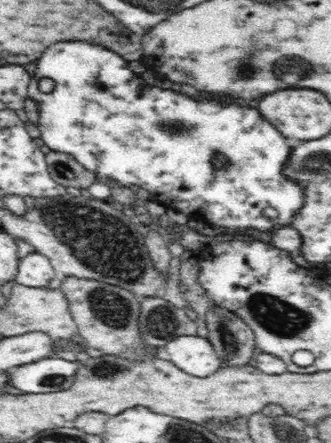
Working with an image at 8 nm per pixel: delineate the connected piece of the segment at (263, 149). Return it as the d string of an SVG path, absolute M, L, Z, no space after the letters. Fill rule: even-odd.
M61 41L61 43L53 43L51 47L45 49L45 55L37 61L37 69L35 69L34 80L29 82L28 97L33 101L37 101L39 120L36 126L39 129L40 137L44 144L49 147L50 151L66 153L72 155L85 169L89 169L91 173L96 173L99 182L107 181L107 179L115 179L119 185L130 186L137 185L141 189L147 189L151 192L152 199L161 203L163 206L173 207L181 213L186 214L189 218L201 219L203 223L208 225L219 225L219 227L229 227L229 229L257 229L257 231L265 231L267 229L276 229L277 225L289 226L293 217L299 214L301 207L305 206L304 187L300 187L300 183L283 174L283 169L287 165L287 157L291 157L292 149L287 145L287 137L283 137L271 123L267 123L261 113L257 109L249 109L249 107L239 107L239 105L227 105L227 103L219 103L219 101L193 101L187 95L179 95L175 91L167 91L167 89L159 89L159 87L147 87L143 85L143 79L139 79L127 65L125 59L121 59L117 53L107 51L105 47L99 45L91 45L85 41ZM47 77L55 81L55 87L50 93L44 93L39 90L38 80ZM217 153L225 156L225 165L214 167L212 157ZM265 209L275 209L277 217L271 219L267 217L263 211Z

